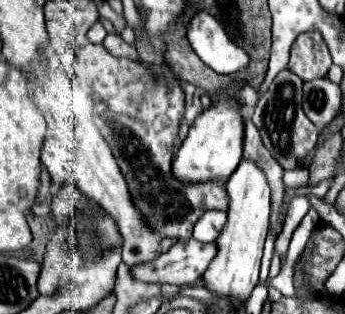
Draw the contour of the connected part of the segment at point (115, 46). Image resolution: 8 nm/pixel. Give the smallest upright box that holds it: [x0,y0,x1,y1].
[103,33,141,63]

